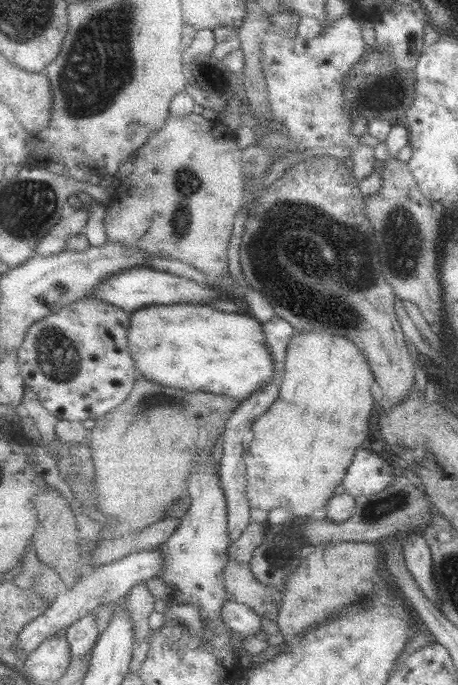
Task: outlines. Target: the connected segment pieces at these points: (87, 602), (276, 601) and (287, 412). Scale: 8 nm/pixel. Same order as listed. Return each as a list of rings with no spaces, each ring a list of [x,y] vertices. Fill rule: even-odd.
[[[158,548],[150,551],[135,552],[126,558],[107,565],[96,567],[83,575],[80,584],[72,590],[62,592],[53,602],[46,614],[33,620],[24,629],[19,638],[20,647],[26,655],[32,655],[48,638],[58,635],[64,629],[69,629],[73,624],[80,622],[90,613],[96,612],[104,603],[120,603],[120,601],[130,594],[131,589],[139,584],[145,583],[150,578],[160,576],[165,567],[165,556]]]
[[[231,560],[227,568],[227,587],[230,599],[249,604],[262,616],[278,622],[285,601],[284,589],[266,586],[253,573],[251,563]]]
[[[299,332],[289,348],[287,360],[287,373],[281,390],[280,398],[274,406],[257,418],[253,424],[253,437],[251,438],[251,449],[246,457],[249,470],[249,497],[254,509],[274,510],[275,508],[289,508],[294,513],[297,521],[313,520],[317,517],[328,516],[328,506],[335,497],[336,490],[345,484],[349,468],[355,463],[358,451],[362,444],[370,436],[370,418],[374,414],[374,408],[379,408],[374,396],[374,384],[377,376],[368,362],[367,356],[360,350],[360,347],[345,336],[332,334],[331,332]]]

